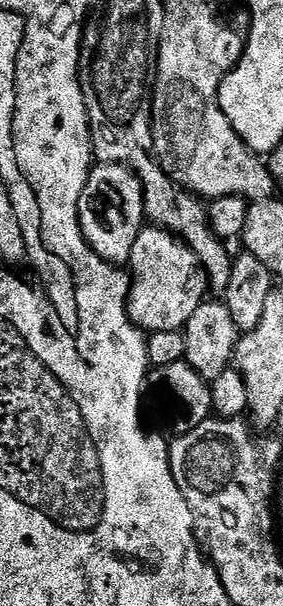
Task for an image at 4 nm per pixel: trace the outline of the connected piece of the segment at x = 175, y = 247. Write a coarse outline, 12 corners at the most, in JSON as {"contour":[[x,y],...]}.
{"contour":[[142,229],[128,264],[142,330],[184,330],[211,278],[175,233]]}

